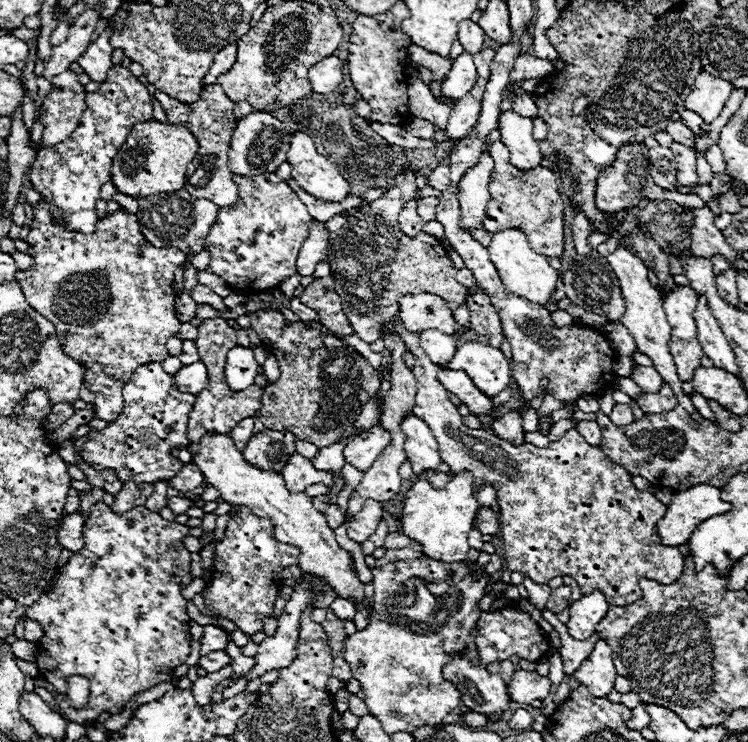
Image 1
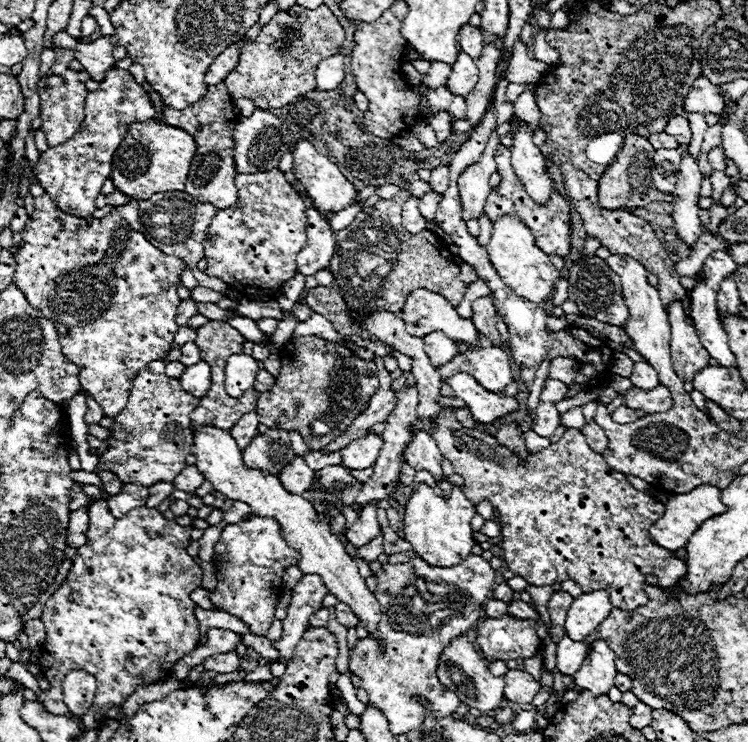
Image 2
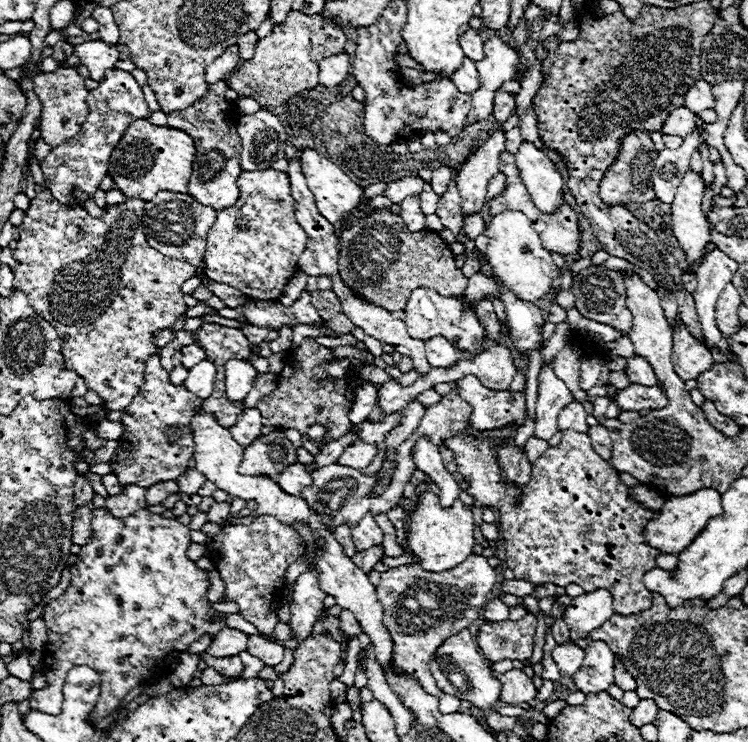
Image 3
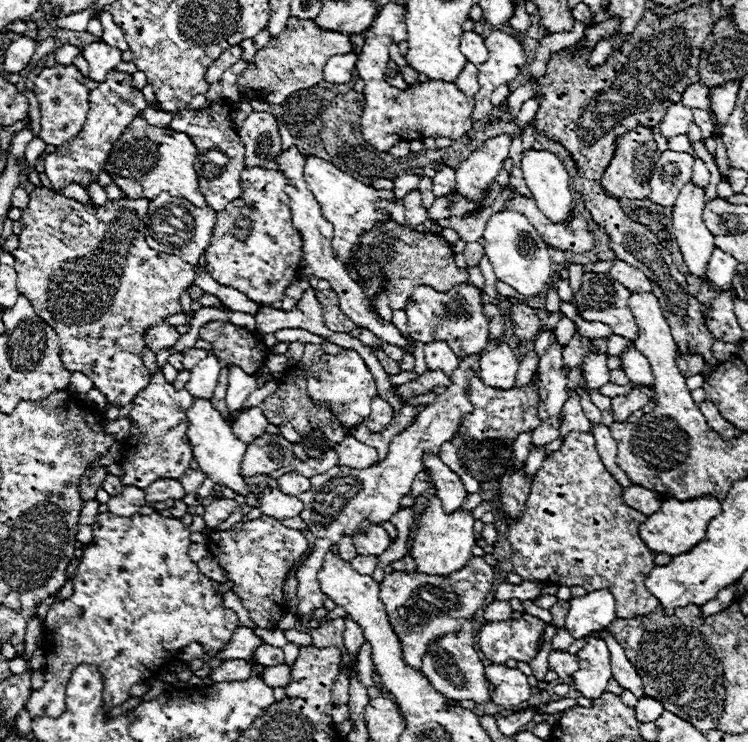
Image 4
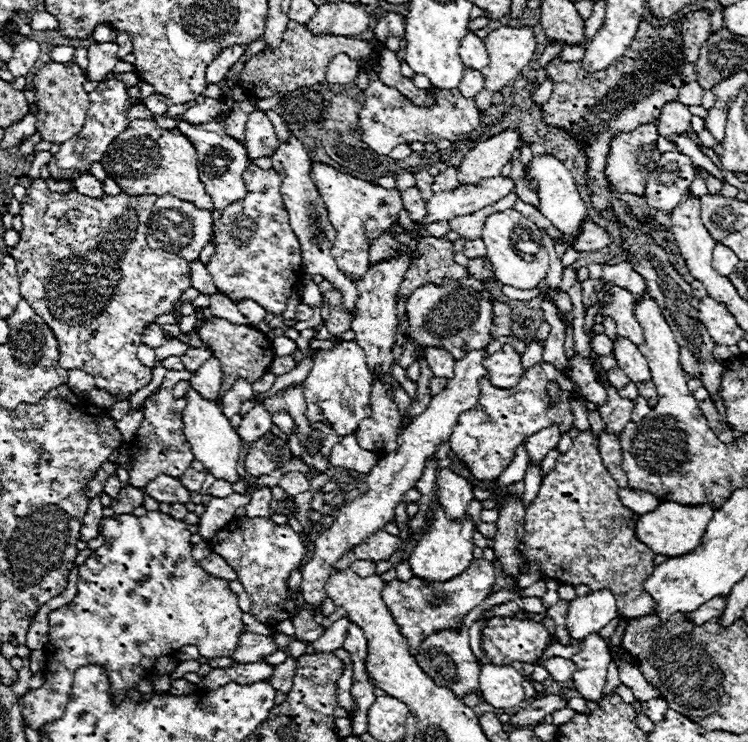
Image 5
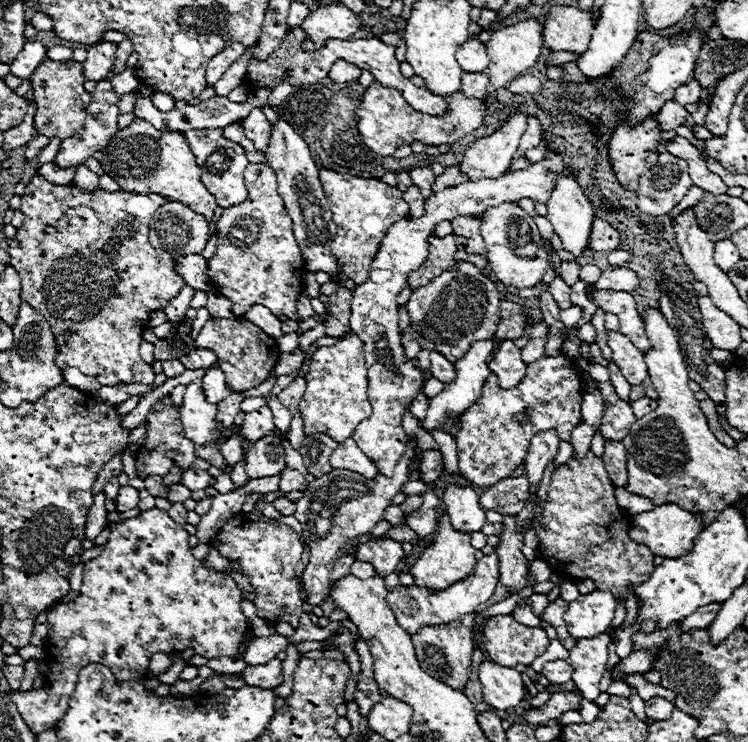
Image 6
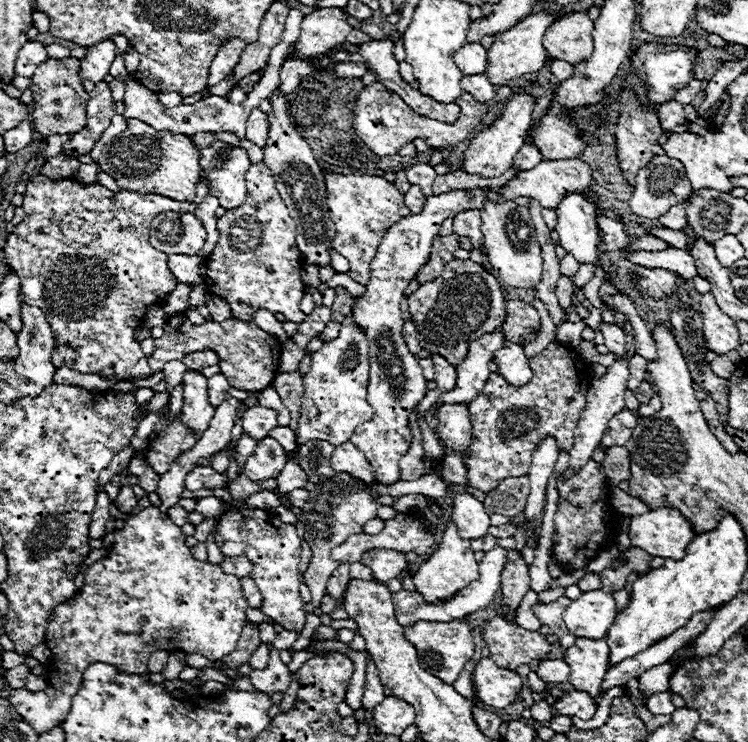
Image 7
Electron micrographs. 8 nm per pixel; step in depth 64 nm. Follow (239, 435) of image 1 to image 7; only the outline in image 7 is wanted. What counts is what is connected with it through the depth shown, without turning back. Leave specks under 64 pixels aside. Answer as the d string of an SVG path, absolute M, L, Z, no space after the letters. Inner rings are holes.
M254 406L254 408L248 408L246 412L242 412L242 428L254 440L262 440L276 426L278 426L276 410L270 410L264 406Z

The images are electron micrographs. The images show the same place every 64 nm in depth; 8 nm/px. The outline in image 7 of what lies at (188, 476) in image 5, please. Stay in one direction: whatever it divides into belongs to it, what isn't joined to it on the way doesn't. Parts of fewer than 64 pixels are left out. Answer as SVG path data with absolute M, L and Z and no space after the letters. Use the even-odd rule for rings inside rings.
M196 466L184 480L184 486L186 490L190 492L196 492L196 490L202 490L202 488L226 488L228 484L228 476L226 472L216 472L212 466Z

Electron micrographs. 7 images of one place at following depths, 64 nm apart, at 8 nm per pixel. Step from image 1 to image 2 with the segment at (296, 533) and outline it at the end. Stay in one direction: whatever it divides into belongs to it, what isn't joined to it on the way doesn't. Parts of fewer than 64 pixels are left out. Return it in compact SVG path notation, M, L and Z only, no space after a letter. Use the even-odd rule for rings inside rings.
M210 424L200 426L194 432L194 452L192 454L196 456L196 468L200 468L204 478L208 482L212 482L214 490L222 492L224 496L228 496L232 500L246 502L252 508L252 514L256 514L256 516L270 514L282 526L282 536L288 540L288 544L292 544L292 548L300 550L300 554L302 554L302 558L298 562L300 570L304 574L308 574L308 572L318 574L324 580L324 586L328 588L328 592L334 594L338 602L348 604L352 608L352 612L356 612L358 620L362 620L364 628L368 632L372 632L372 636L376 636L382 608L376 602L374 594L368 590L366 580L360 576L356 560L352 556L348 556L348 552L344 550L344 544L336 536L332 536L330 526L316 520L316 510L308 498L304 498L300 494L294 496L294 500L280 498L280 496L292 496L292 494L284 490L278 476L262 472L262 470L246 468L242 462L242 450L236 446L236 442L228 430L222 430L222 428L210 426Z

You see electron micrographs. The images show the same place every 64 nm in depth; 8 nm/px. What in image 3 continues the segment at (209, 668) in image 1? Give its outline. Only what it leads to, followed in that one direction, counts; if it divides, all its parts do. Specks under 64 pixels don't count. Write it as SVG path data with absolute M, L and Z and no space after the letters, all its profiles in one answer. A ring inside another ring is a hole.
M204 656L204 662L208 666L214 666L218 670L220 676L224 678L236 678L242 674L244 670L244 664L236 658L236 656L230 656L230 658L214 658L214 656Z

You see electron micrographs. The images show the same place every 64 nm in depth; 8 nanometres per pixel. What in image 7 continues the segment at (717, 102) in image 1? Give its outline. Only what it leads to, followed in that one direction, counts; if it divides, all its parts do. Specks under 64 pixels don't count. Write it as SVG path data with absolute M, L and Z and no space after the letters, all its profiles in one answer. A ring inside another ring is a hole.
M690 80L690 84L686 86L686 88L682 88L682 90L678 90L676 92L676 102L680 102L680 104L690 104L692 100L694 100L694 96L702 90L702 86L704 86L704 82L700 82L700 80Z

